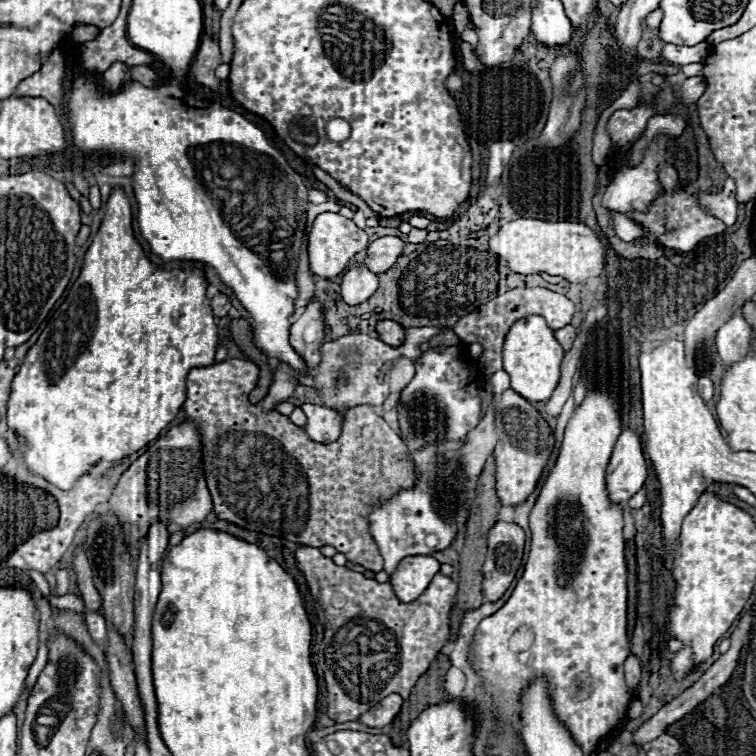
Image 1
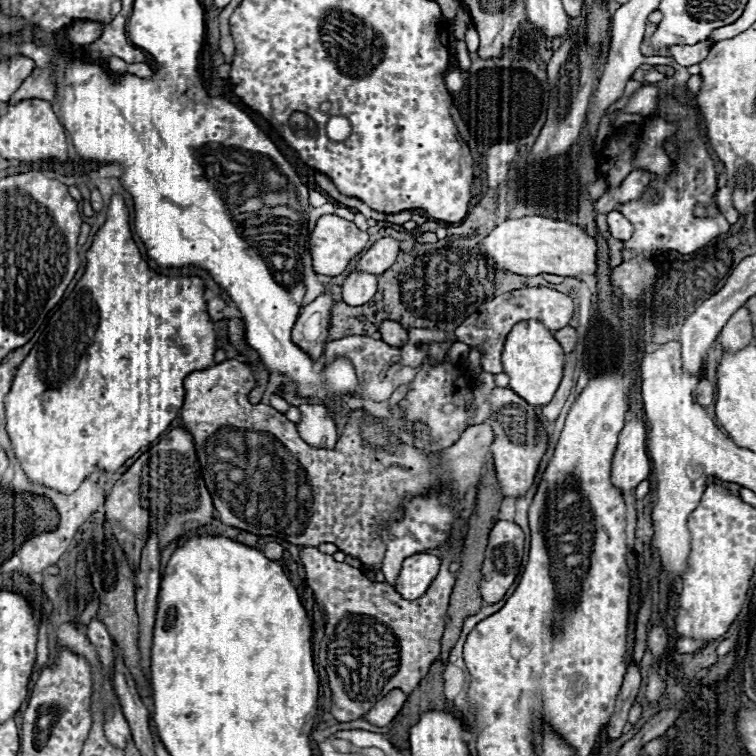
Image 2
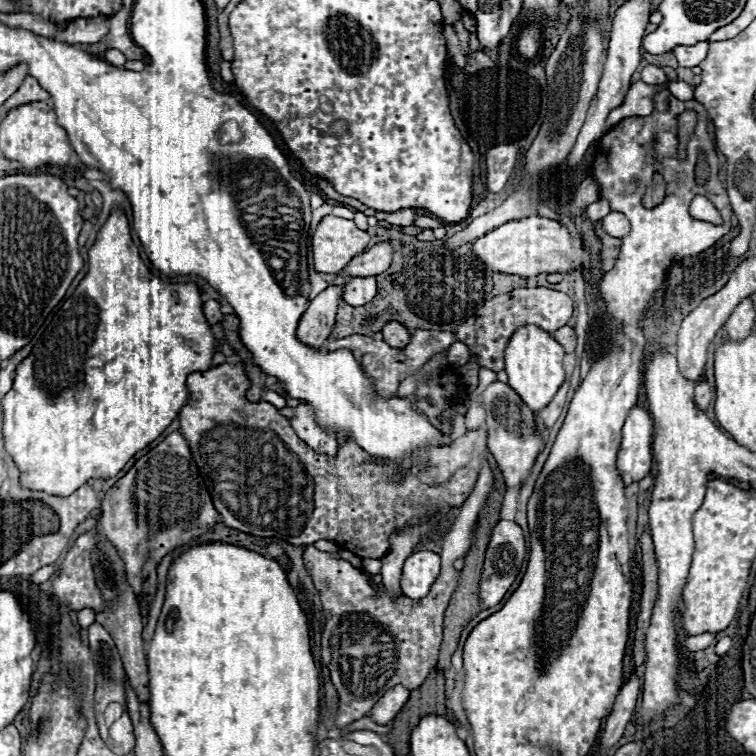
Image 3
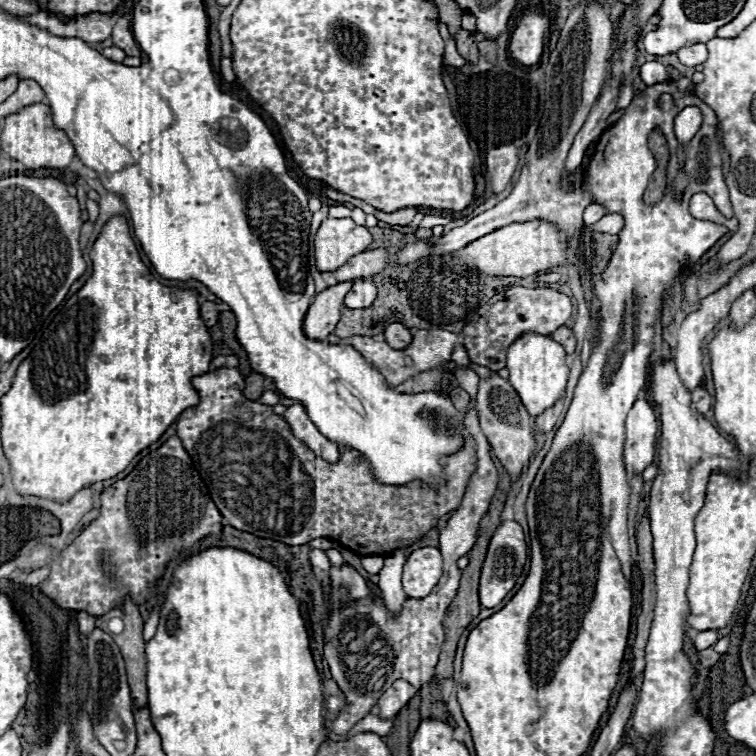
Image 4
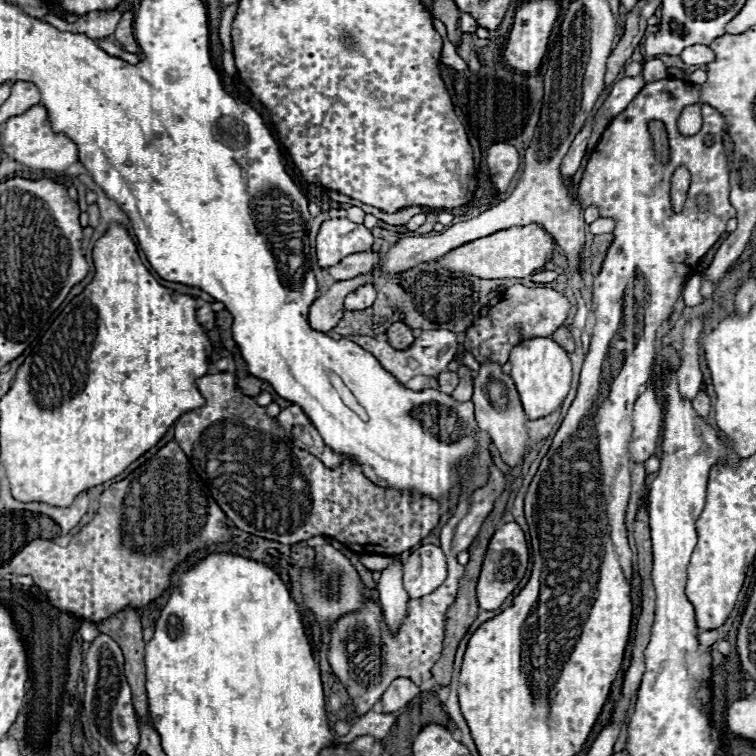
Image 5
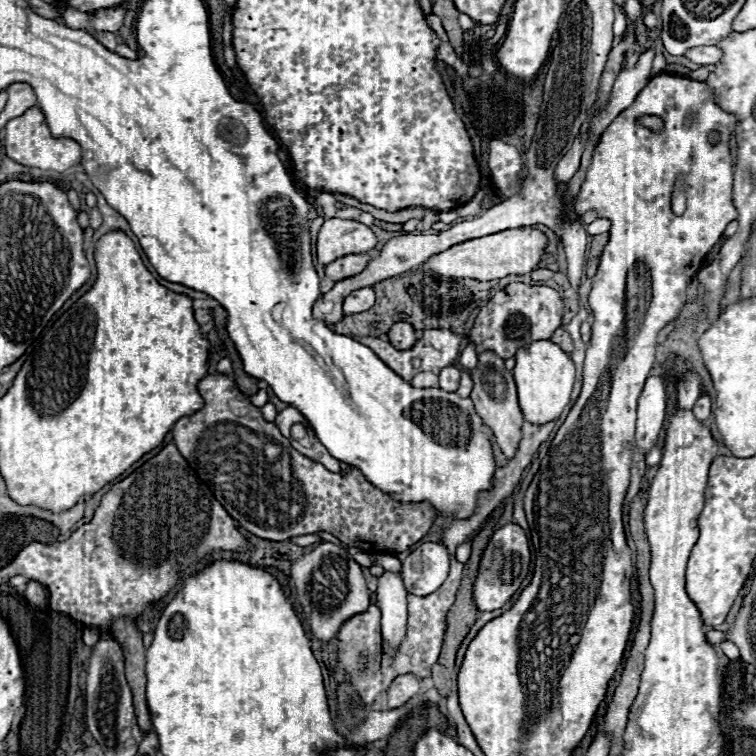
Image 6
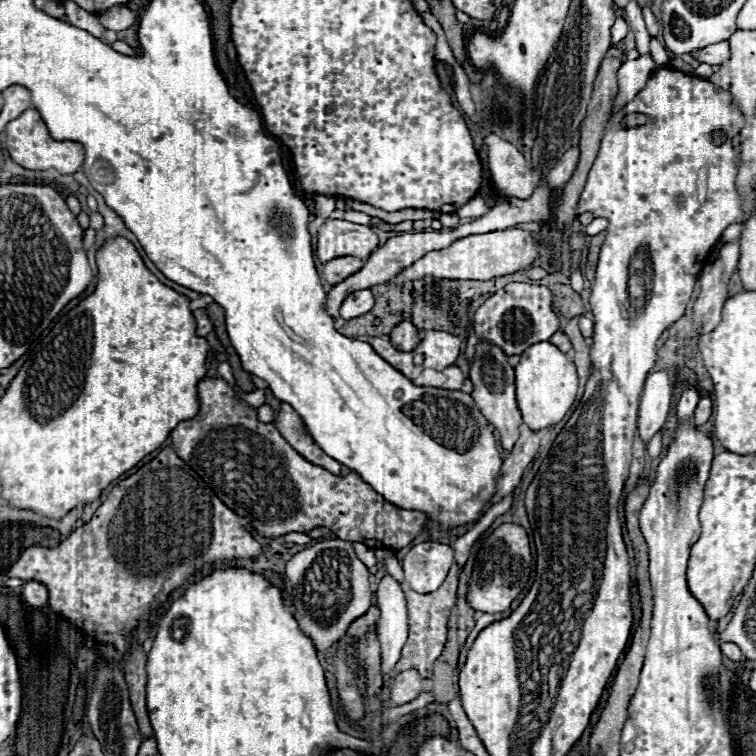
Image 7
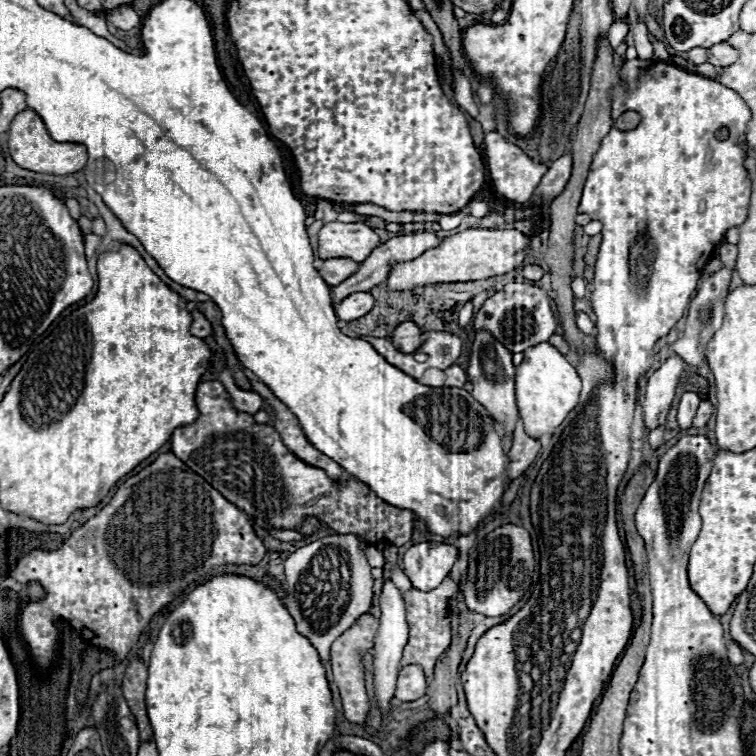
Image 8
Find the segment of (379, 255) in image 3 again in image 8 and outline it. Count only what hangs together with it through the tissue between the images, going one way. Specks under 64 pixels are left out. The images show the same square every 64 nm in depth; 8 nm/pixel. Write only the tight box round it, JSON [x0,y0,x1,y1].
[320,258,360,286]

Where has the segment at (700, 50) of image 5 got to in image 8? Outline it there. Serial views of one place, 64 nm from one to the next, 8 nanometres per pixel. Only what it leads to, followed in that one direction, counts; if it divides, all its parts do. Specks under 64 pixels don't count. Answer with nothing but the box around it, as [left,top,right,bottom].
[708,42,738,66]

